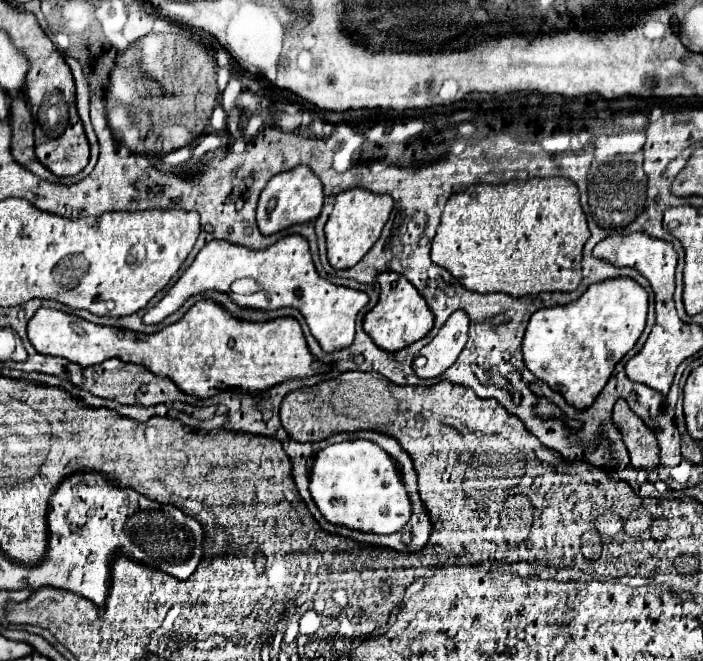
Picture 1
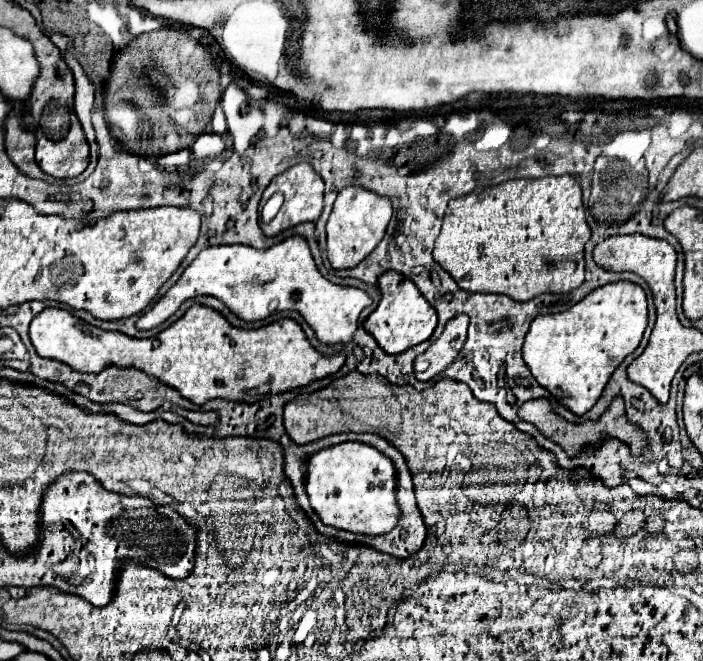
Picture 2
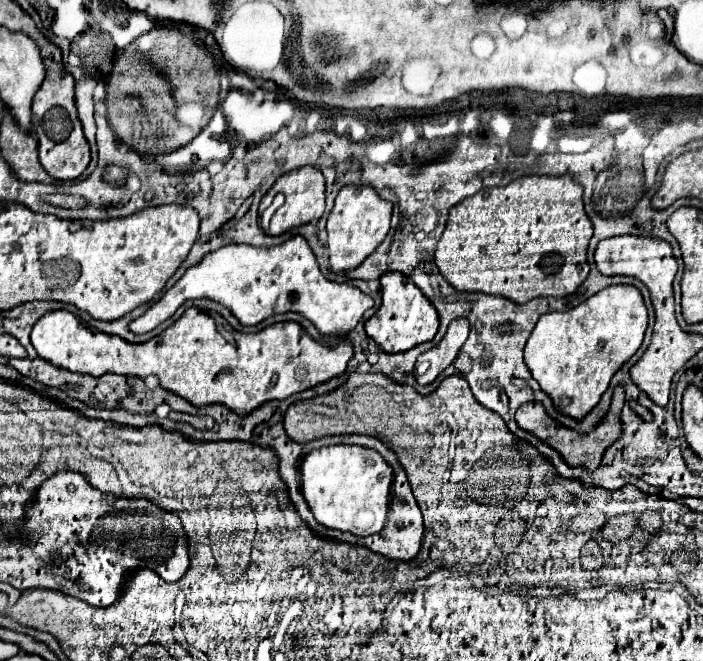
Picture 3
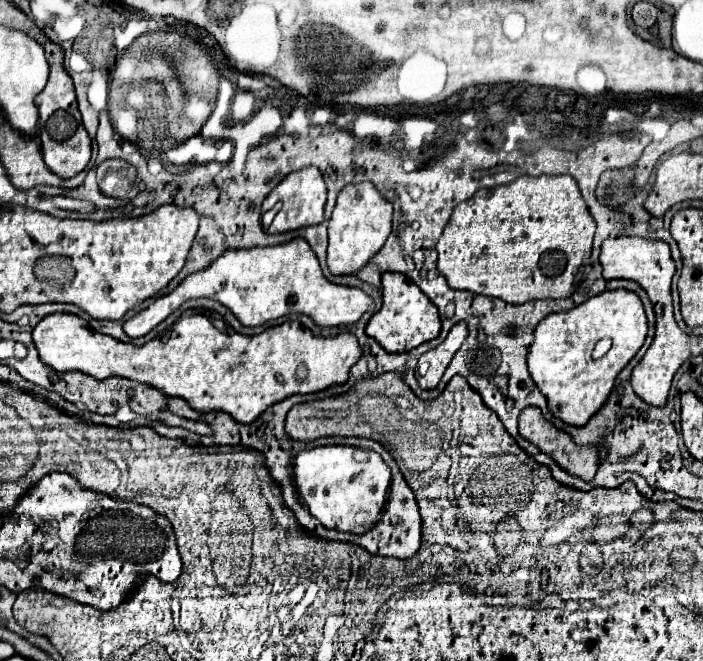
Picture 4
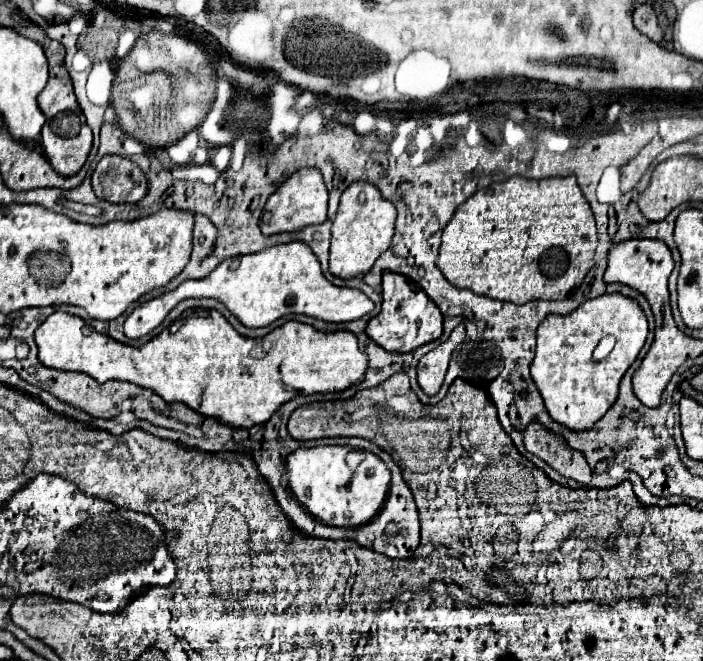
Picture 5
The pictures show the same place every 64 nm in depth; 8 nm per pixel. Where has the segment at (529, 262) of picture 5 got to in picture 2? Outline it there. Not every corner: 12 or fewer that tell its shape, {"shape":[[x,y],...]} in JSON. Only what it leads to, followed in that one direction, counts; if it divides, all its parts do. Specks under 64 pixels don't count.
{"shape":[[576,178],[448,202],[434,260],[526,302],[584,282]]}

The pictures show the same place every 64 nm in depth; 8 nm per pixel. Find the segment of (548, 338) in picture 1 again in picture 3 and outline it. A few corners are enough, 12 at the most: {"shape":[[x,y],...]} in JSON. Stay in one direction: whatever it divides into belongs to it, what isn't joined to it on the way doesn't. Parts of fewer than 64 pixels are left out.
{"shape":[[640,290],[542,314],[532,378],[580,420],[642,344]]}

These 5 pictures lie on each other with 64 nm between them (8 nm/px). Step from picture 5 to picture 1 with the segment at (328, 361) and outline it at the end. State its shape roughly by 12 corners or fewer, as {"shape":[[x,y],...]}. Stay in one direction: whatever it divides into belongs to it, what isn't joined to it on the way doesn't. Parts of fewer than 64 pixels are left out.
{"shape":[[196,302],[154,334],[40,308],[36,352],[120,358],[186,394],[306,378],[300,324]]}

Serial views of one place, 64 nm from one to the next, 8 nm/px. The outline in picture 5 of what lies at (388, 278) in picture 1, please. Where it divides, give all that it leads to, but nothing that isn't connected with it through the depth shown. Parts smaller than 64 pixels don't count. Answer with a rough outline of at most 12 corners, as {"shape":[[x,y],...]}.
{"shape":[[382,276],[366,334],[388,352],[440,338],[442,312],[414,280]]}

